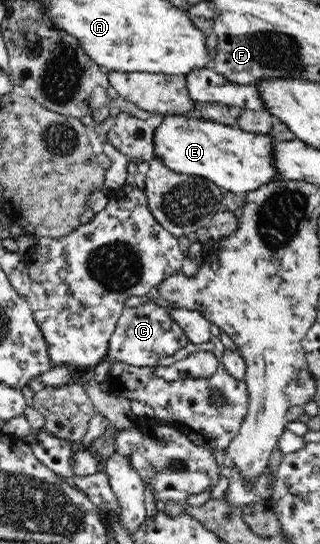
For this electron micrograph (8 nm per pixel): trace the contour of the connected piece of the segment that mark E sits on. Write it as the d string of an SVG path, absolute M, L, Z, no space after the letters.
M185 114L162 116L155 130L155 157L177 174L202 176L236 195L283 180L275 164L275 142L269 134L257 135L219 122L186 118Z

